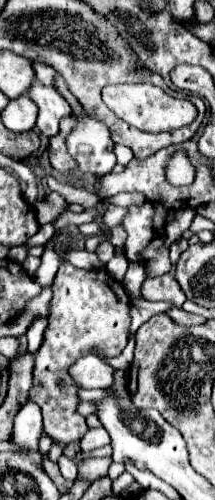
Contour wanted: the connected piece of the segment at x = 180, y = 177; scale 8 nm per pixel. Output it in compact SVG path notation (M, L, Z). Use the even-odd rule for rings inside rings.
M183 152L175 154L171 158L169 166L167 166L167 178L169 178L169 182L175 184L175 186L186 186L193 182L194 177L195 168L191 166L189 158Z

